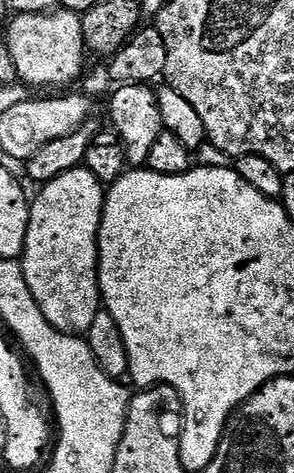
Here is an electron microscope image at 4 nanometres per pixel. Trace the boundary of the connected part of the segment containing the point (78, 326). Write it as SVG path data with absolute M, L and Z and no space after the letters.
M78 169L66 172L62 176L58 176L54 180L43 183L39 187L40 195L33 197L30 202L28 211L28 231L26 232L26 240L24 241L24 252L22 255L22 265L24 267L24 279L30 288L30 292L34 296L34 300L38 304L38 308L42 312L42 316L46 316L46 320L56 330L61 330L63 334L75 334L77 336L87 335L90 324L94 324L94 316L98 316L98 312L102 309L102 299L100 297L100 221L104 215L104 200L106 197L105 183L98 181L89 170Z

